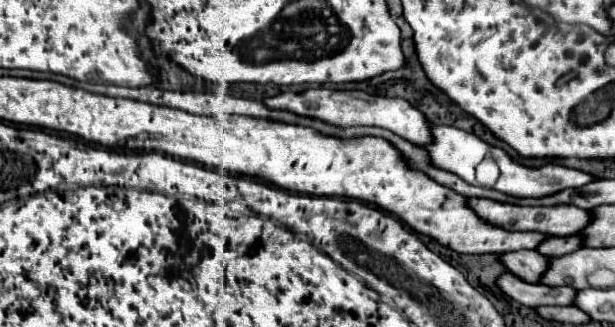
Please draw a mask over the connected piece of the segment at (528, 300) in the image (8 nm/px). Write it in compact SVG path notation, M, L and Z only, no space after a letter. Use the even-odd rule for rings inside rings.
M503 273L497 279L497 285L507 293L511 299L519 301L527 307L541 307L541 305L573 305L577 291L573 287L549 287L543 283L527 283L513 273Z

